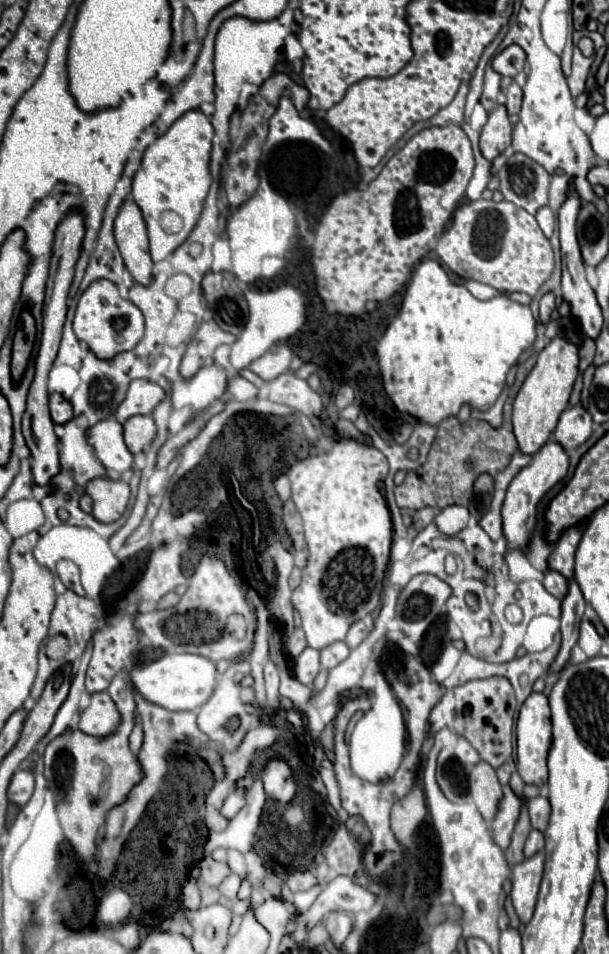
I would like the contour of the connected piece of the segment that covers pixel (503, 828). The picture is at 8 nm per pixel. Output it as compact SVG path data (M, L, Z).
M503 787L503 799L499 801L499 811L493 819L493 837L497 841L497 845L501 849L509 847L511 841L511 833L515 827L515 821L519 817L519 809L521 809L521 799L511 791L511 787Z

